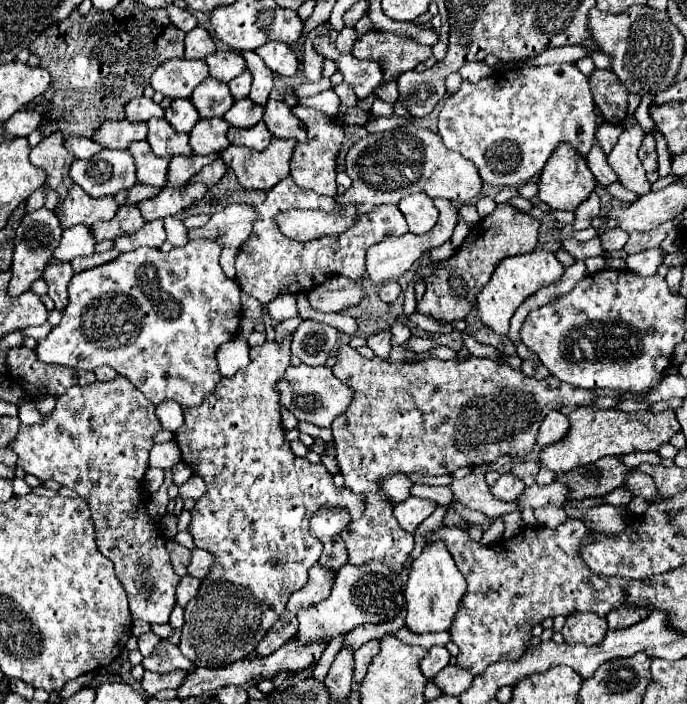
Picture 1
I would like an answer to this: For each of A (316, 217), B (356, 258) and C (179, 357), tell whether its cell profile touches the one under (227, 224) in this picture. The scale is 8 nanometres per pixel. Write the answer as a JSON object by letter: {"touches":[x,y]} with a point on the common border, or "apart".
{"A":"apart","B":{"touches":[252,226]},"C":{"touches":[207,239]}}

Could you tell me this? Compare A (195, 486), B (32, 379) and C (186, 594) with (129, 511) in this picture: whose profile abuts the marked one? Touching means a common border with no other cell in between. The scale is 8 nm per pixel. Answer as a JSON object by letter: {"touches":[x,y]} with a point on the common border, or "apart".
{"A":"apart","B":{"touches":[77,385]},"C":{"touches":[175,590]}}

